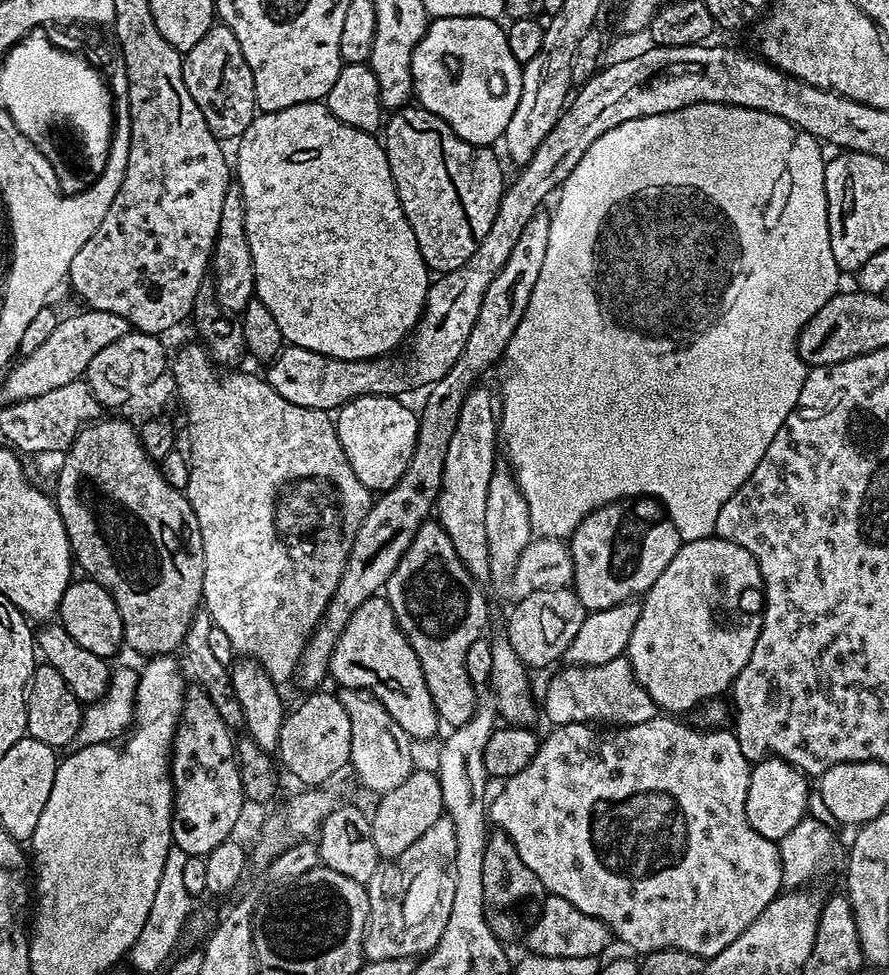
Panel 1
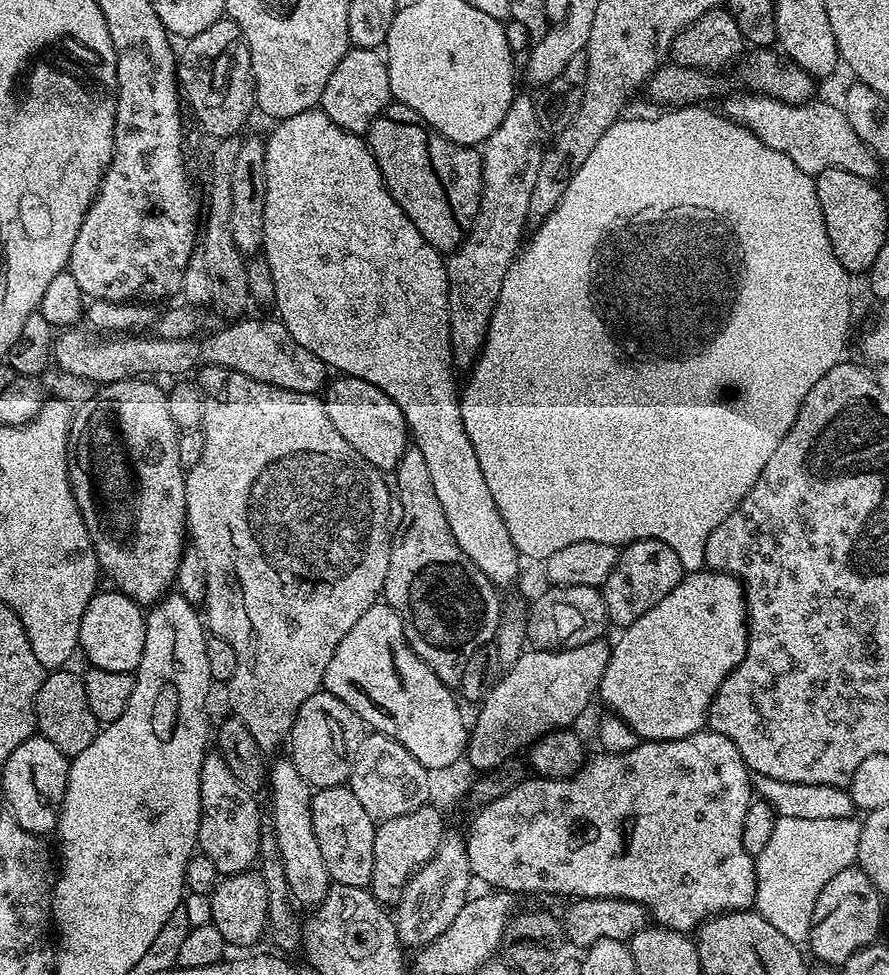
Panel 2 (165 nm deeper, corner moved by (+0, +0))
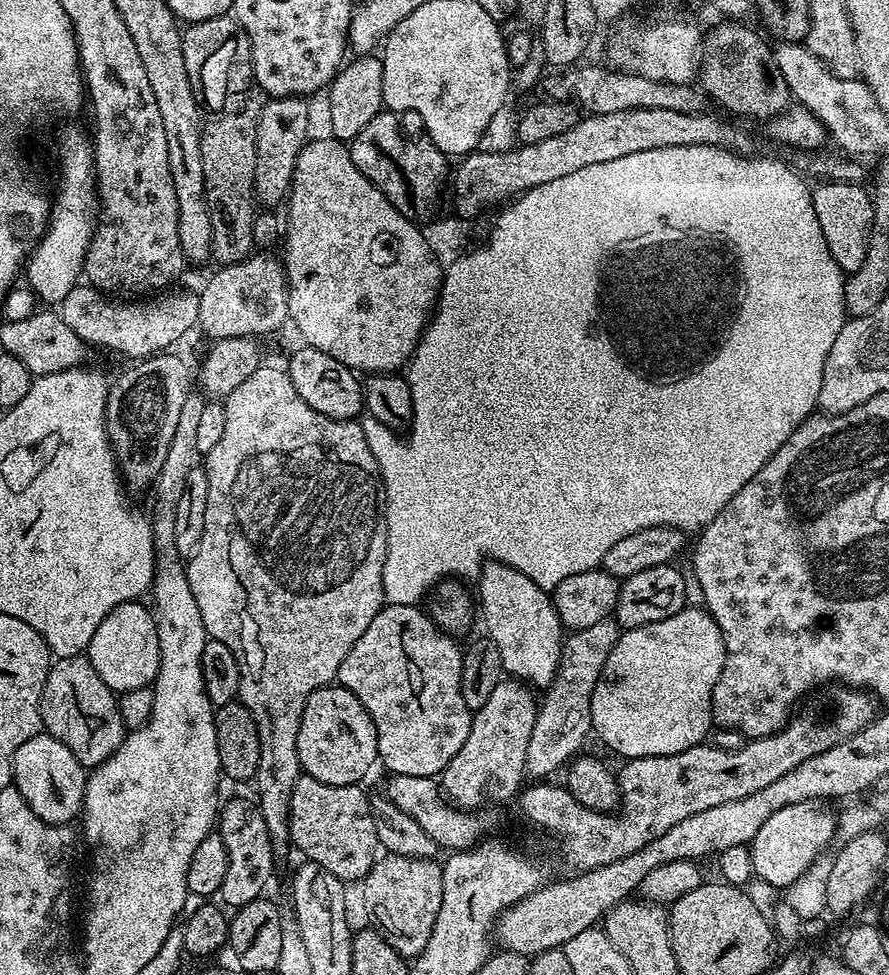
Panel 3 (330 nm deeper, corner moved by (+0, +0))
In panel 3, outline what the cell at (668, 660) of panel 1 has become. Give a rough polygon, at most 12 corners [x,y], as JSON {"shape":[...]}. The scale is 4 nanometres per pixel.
{"shape":[[703,607],[621,631],[592,732],[629,760],[714,728],[725,654]]}

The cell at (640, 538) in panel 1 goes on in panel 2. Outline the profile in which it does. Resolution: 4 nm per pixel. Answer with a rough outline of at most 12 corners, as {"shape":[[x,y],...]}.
{"shape":[[661,540],[623,545],[602,585],[613,625],[638,622],[686,573]]}

